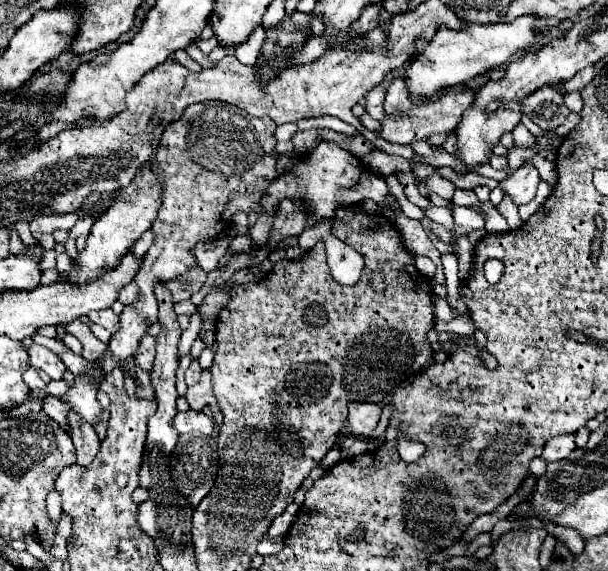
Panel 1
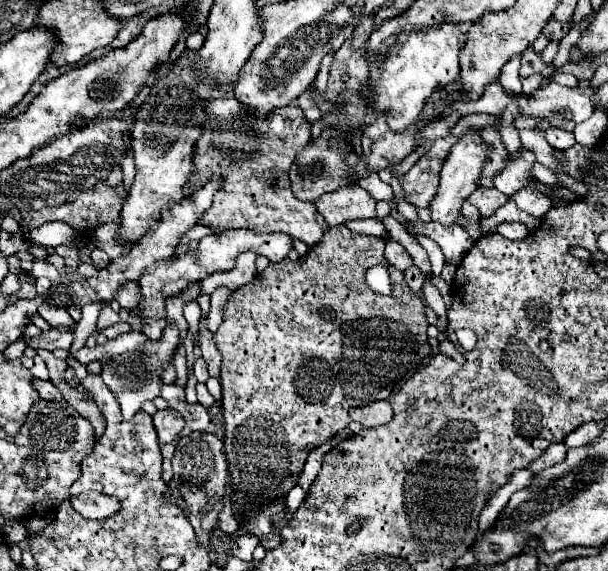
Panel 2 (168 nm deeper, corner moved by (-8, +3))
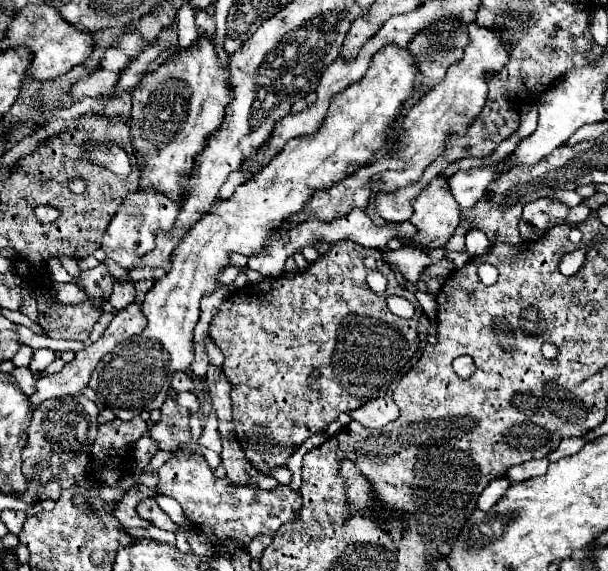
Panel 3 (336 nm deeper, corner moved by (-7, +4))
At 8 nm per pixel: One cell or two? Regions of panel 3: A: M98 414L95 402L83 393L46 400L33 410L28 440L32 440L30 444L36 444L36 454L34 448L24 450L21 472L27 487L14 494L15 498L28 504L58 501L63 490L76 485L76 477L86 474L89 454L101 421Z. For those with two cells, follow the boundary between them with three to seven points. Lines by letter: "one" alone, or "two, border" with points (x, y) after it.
A: one

